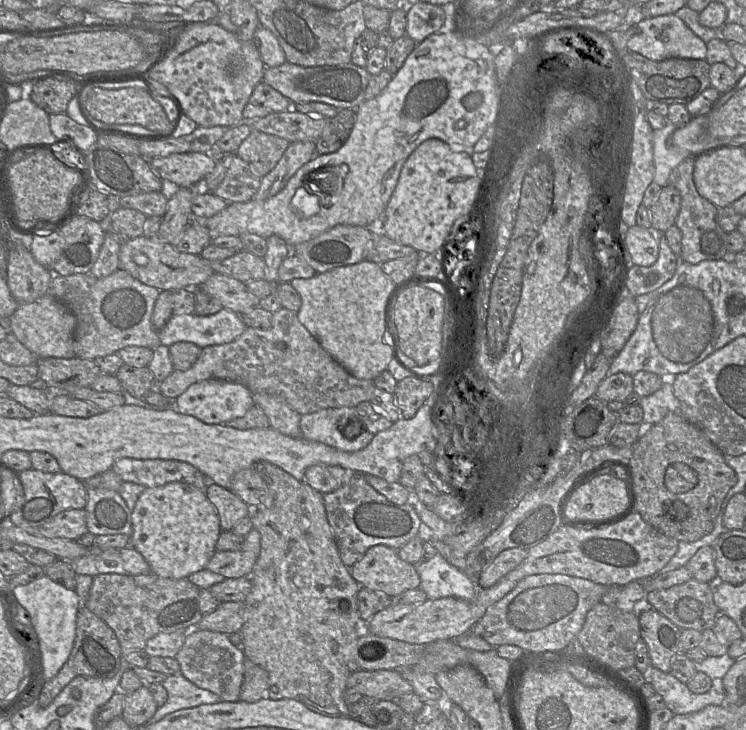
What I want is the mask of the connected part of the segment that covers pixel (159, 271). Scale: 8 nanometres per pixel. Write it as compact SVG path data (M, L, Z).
M144 235L121 243L119 269L127 271L140 282L155 287L159 291L176 291L182 288L195 289L214 274L209 262L201 255L180 252L172 244L161 241L157 237Z

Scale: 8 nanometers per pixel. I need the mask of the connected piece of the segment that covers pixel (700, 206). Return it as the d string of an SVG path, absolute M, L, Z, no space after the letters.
M688 156L670 173L668 184L680 193L681 205L675 224L681 231L682 251L680 261L696 264L704 260L730 258L728 256L728 234L717 223L718 207L703 198L694 183L695 157Z

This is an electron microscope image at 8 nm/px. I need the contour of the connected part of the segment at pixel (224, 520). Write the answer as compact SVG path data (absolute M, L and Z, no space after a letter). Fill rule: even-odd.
M208 483L205 492L217 511L222 531L232 531L241 519L250 516L252 508L229 489Z

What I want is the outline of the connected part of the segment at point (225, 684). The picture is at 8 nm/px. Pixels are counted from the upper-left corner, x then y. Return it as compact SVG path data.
M193 628L186 633L184 644L175 658L183 676L199 688L213 692L224 702L240 701L246 657L227 634Z

